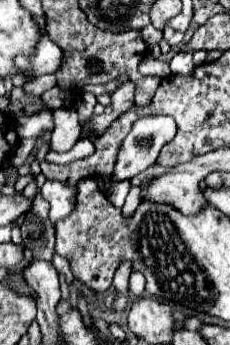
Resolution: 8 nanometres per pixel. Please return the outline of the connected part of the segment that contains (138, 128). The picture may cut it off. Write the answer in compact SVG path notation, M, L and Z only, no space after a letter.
M165 115L143 117L135 121L131 133L125 137L119 159L115 163L113 181L133 179L149 165L155 163L163 145L167 145L175 137L175 121Z

